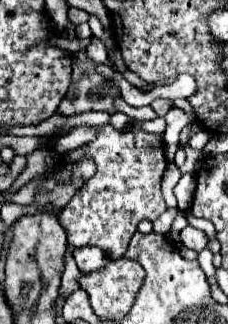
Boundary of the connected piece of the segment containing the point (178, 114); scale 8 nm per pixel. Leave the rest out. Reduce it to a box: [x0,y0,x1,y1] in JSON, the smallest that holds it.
[165,109,191,161]

